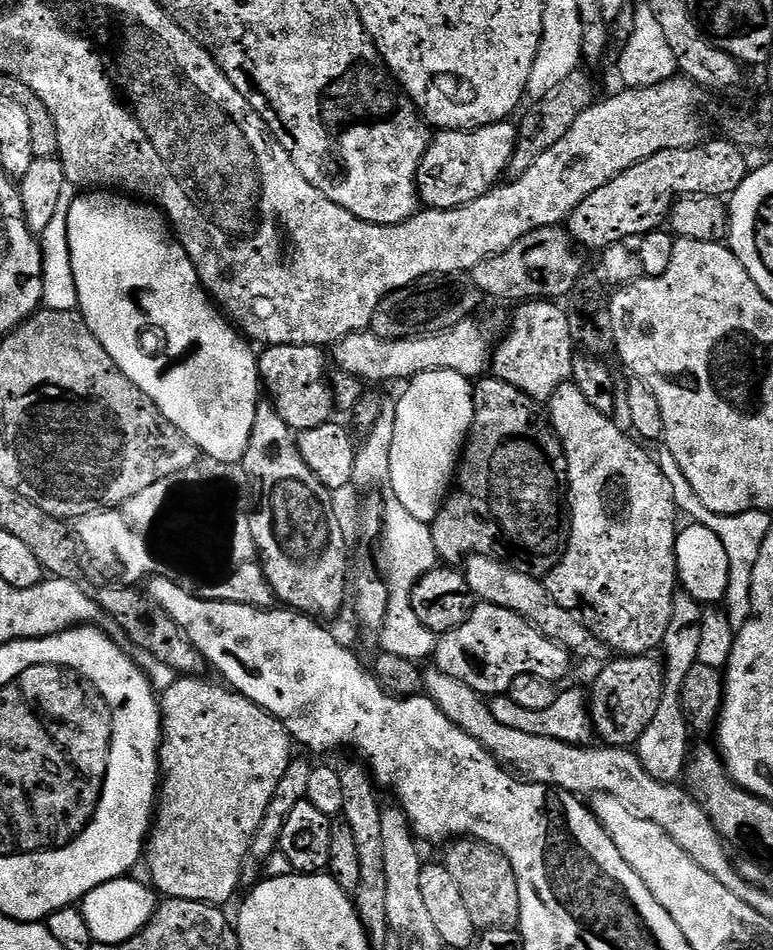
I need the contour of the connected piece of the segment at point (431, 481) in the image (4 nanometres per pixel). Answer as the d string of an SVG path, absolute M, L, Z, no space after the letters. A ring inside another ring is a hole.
M450 370L413 376L405 388L408 389L401 394L400 401L394 404L396 421L387 483L392 484L391 495L418 522L431 525L453 487L468 431L472 429L476 413L472 401L474 388L469 377Z

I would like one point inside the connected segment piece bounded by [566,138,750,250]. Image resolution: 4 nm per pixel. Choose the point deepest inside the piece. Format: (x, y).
(639, 200)

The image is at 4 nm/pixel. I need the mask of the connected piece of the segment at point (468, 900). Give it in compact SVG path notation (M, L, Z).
M471 838L453 839L445 848L448 849L442 857L443 866L454 877L476 929L516 928L520 923L518 878L514 878L510 858L503 856L494 846Z

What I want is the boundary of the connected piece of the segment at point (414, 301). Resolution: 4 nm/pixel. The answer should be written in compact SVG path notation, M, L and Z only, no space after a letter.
M451 272L441 276L424 276L410 288L399 288L390 293L378 310L374 310L371 332L383 340L405 340L411 336L425 336L431 332L450 330L458 322L477 315L482 293L473 282L471 275Z

